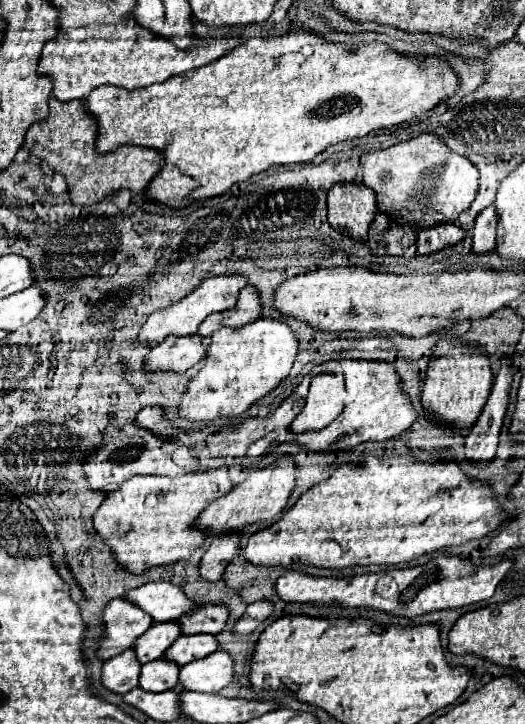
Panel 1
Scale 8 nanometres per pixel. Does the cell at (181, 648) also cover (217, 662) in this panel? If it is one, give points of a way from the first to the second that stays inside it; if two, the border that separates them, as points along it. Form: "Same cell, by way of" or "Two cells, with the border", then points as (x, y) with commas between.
Two cells, with the border (181, 666), (184, 666), (185, 664), (191, 663), (192, 661), (198, 659), (204, 659), (204, 657), (212, 655), (214, 651), (219, 650)

